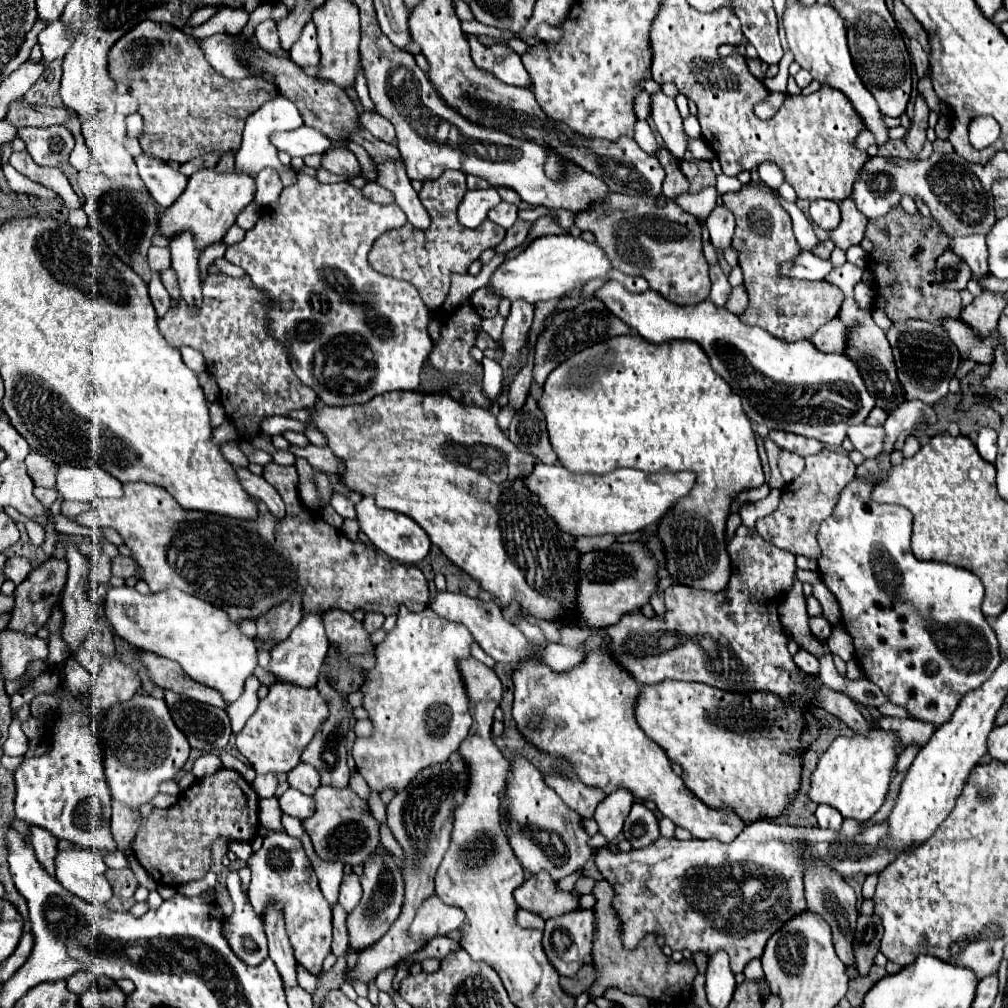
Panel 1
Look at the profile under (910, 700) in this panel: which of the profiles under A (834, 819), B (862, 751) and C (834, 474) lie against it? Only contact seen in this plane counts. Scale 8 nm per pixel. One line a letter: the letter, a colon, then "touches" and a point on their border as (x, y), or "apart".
A: apart
B: apart
C: touches (829, 517)

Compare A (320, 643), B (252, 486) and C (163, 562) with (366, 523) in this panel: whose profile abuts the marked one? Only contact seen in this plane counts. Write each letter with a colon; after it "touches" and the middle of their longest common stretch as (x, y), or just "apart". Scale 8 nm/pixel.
A: apart
B: apart
C: touches (391, 557)

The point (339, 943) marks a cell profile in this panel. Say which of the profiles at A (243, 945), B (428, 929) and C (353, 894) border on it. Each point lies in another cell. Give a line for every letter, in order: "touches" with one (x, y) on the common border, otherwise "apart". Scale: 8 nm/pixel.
A: apart
B: apart
C: touches (342, 907)

